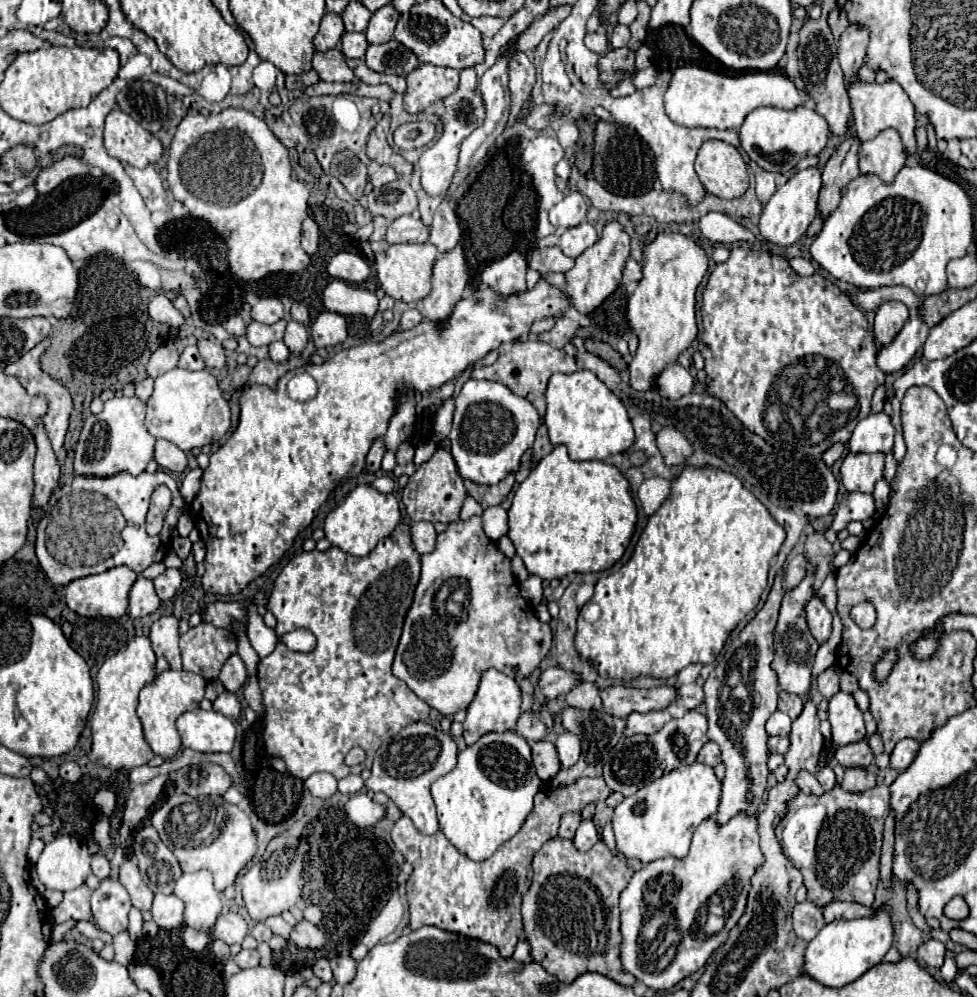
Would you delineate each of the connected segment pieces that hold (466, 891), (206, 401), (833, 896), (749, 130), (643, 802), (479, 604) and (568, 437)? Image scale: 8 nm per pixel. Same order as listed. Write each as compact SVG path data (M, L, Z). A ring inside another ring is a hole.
M582 777L568 787L540 789L534 799L534 809L526 817L522 829L502 843L496 853L486 861L472 861L462 855L442 831L436 835L422 835L416 831L408 817L400 817L392 829L392 841L396 849L404 853L414 871L406 883L406 895L410 905L410 927L436 925L446 931L456 931L466 937L474 937L500 947L502 957L510 957L518 939L522 937L522 895L532 883L532 857L534 853L558 833L558 823L564 813L582 811L588 803L598 803L610 795L610 787L604 787L602 777Z
M176 367L156 379L144 425L156 439L166 439L188 453L194 447L204 447L226 435L230 429L230 405L224 399L218 379L208 369L190 371Z
M836 785L822 797L800 793L788 803L788 813L776 827L776 837L786 857L804 875L808 901L820 909L832 901L854 901L872 907L880 881L878 859L882 827L888 813L888 785L876 785L864 793L848 793Z
M760 107L752 111L740 127L740 143L752 161L766 171L790 173L796 169L800 159L818 155L828 141L828 123L812 107L796 107L784 111L778 107Z
M692 763L678 767L650 785L638 789L634 795L626 797L612 815L612 827L616 835L616 847L626 859L640 859L650 863L660 857L688 855L690 839L696 827L706 819L716 815L720 803L720 781L714 769L702 763Z
M478 515L468 521L458 519L456 523L448 523L446 531L438 533L434 551L422 555L420 563L420 581L414 591L412 607L404 619L392 665L392 673L420 699L442 715L454 715L472 703L480 675L486 669L498 669L512 679L524 679L540 665L552 645L550 625L540 623L534 615L534 607L520 595L510 569L510 559L498 549L496 541L484 535L482 519Z
M576 371L572 375L554 373L546 389L546 405L550 441L566 445L574 461L604 461L610 455L628 451L636 439L624 403L592 371Z

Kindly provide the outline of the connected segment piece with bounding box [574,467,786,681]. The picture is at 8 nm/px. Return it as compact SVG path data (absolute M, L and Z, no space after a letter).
M686 467L682 471L682 475L672 481L670 497L662 503L662 507L652 517L648 517L648 525L644 527L630 561L618 573L608 575L604 579L598 579L592 601L602 607L602 617L594 625L588 625L588 623L584 623L584 619L578 619L578 629L576 629L576 639L574 639L578 655L582 659L586 659L602 677L626 679L626 681L630 681L634 677L668 679L668 677L676 675L680 669L684 669L686 665L714 663L716 657L720 655L730 631L758 605L760 595L766 587L770 559L776 557L780 545L784 543L784 537L786 537L786 531L772 519L768 509L748 489L744 489L740 479L736 479L732 473L726 473L726 471L720 471L720 469L714 469L714 467L704 467L704 469Z

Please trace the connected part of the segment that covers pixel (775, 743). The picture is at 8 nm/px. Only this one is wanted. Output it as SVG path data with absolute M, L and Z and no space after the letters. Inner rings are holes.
M770 737L768 747L770 747L770 753L782 753L784 755L790 747L790 739L788 737Z

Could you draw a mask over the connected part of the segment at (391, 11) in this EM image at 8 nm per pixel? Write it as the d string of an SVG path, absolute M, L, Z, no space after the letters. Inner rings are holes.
M384 5L376 9L370 17L368 29L366 29L366 39L368 43L386 43L392 39L394 27L398 23L398 11L392 5Z

